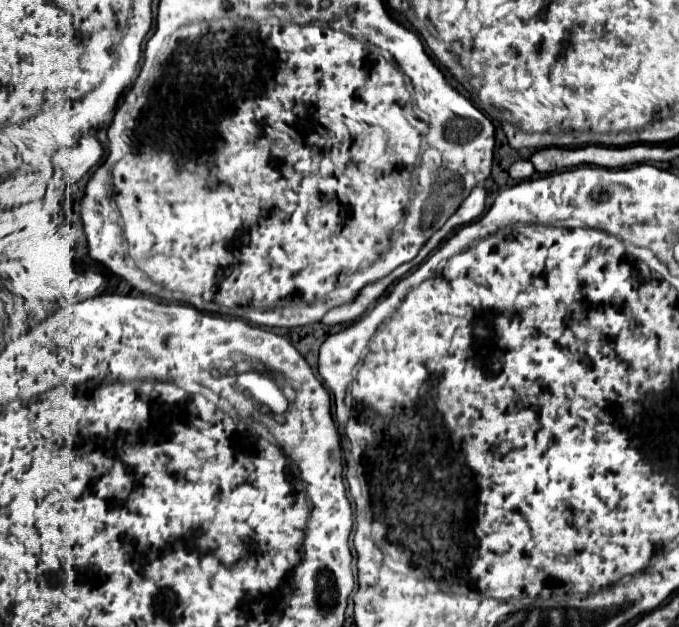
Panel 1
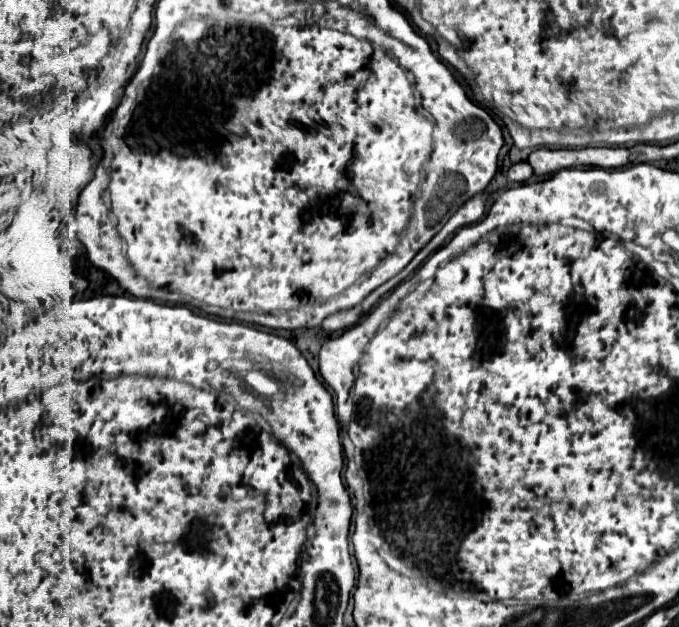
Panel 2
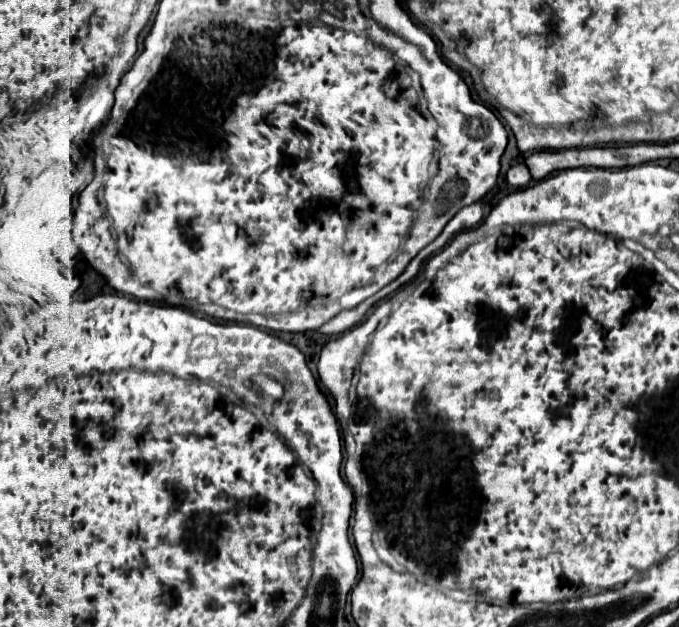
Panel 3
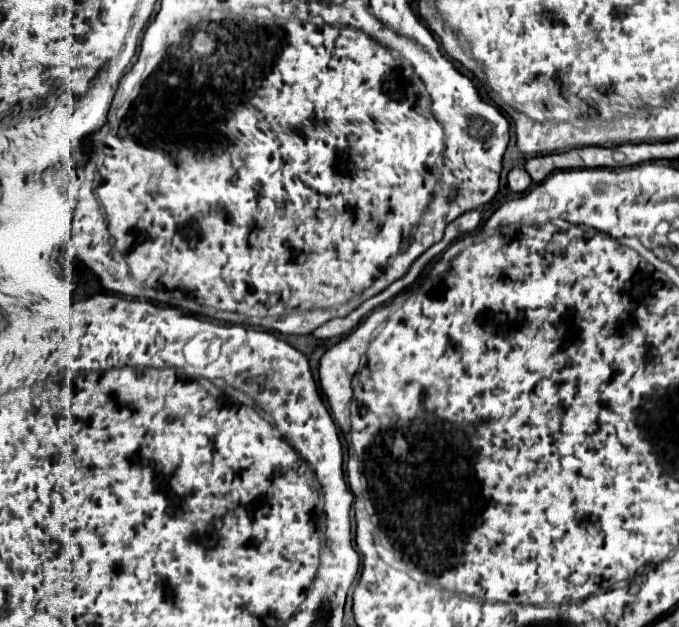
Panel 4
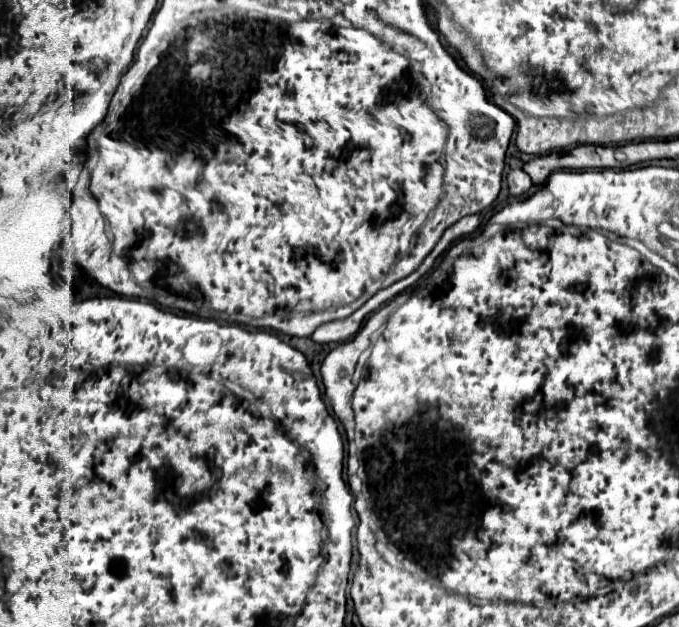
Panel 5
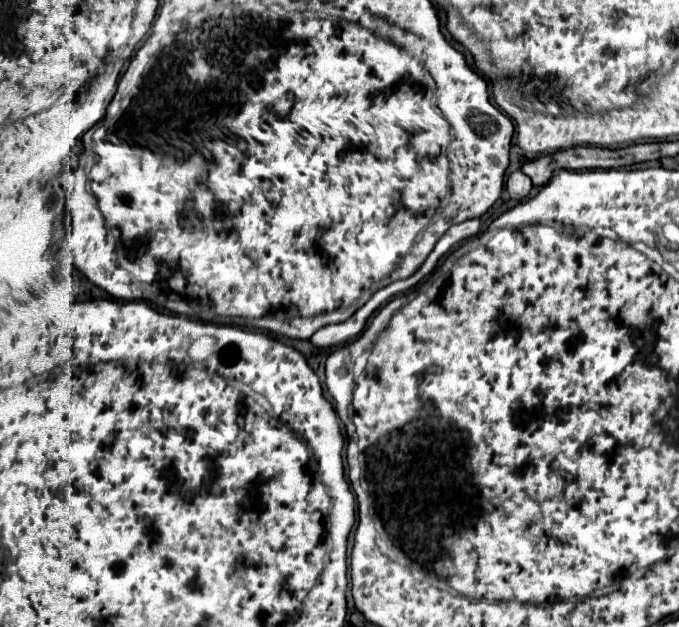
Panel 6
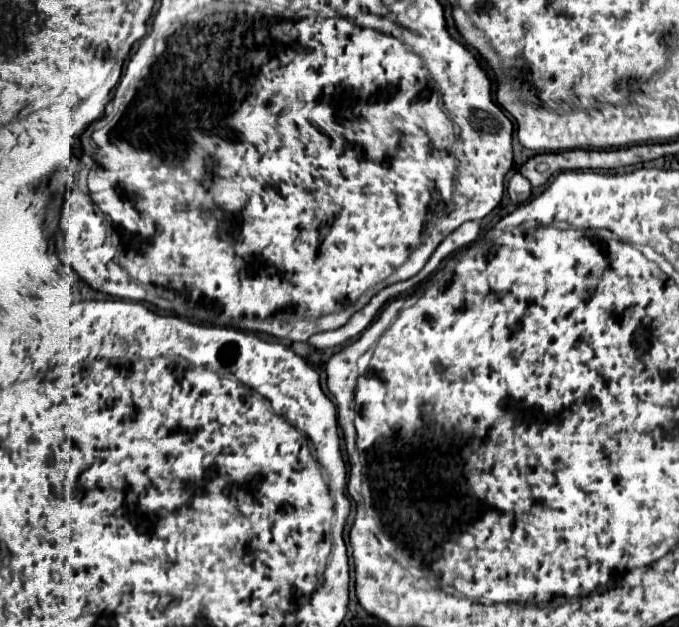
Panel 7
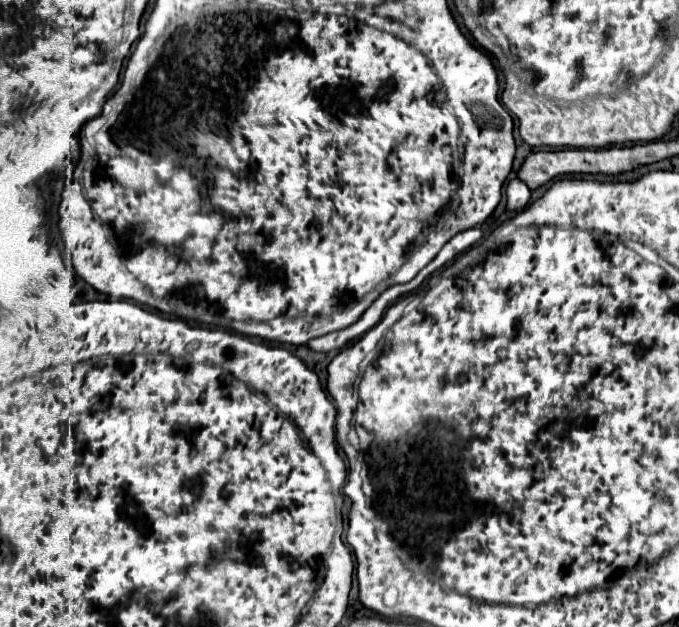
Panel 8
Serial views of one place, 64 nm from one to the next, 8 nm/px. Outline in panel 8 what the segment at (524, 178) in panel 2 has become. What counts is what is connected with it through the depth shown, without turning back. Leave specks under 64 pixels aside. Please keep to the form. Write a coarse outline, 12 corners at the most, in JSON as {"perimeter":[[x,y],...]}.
{"perimeter":[[520,178],[506,186],[508,210],[520,212],[530,202],[530,188]]}

